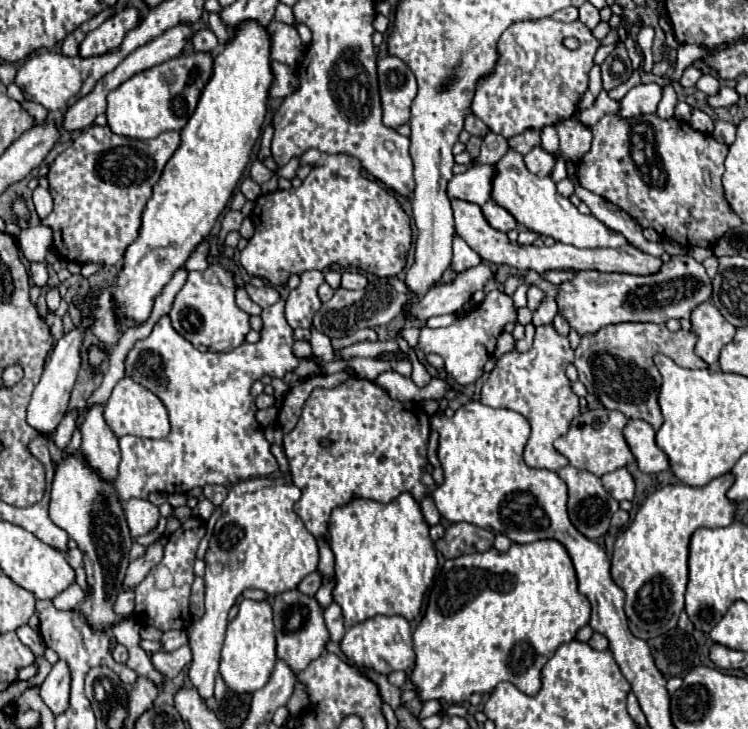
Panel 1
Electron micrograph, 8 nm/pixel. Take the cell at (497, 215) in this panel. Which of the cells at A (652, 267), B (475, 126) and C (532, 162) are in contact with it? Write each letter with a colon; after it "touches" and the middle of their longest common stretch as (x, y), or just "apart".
A: touches (489, 223)
B: apart
C: apart

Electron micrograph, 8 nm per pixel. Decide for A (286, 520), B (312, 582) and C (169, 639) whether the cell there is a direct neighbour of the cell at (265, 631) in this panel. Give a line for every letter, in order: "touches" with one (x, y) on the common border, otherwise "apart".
A: touches (221, 647)
B: apart
C: apart

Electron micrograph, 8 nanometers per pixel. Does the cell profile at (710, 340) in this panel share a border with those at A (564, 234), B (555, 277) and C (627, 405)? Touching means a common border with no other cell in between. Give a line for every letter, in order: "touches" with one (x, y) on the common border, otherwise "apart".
A: apart
B: apart
C: touches (695, 352)

